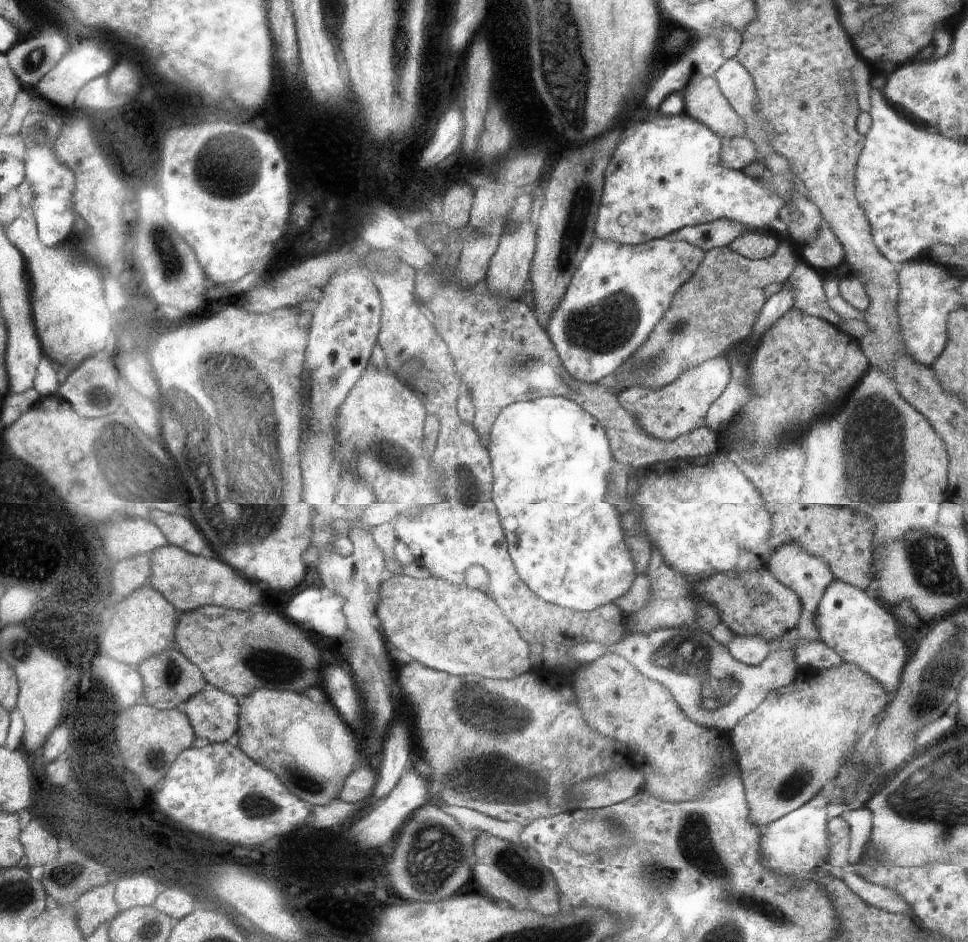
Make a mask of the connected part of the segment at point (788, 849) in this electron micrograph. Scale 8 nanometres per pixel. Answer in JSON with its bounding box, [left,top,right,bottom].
[761,791,830,878]

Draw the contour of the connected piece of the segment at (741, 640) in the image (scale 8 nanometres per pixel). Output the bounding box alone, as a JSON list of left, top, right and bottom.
[728,635,782,666]

